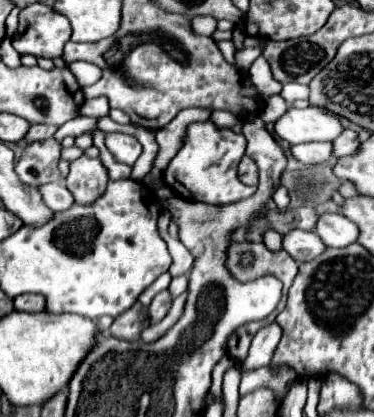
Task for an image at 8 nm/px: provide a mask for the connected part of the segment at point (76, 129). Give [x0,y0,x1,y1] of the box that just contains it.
[55,116,97,140]

